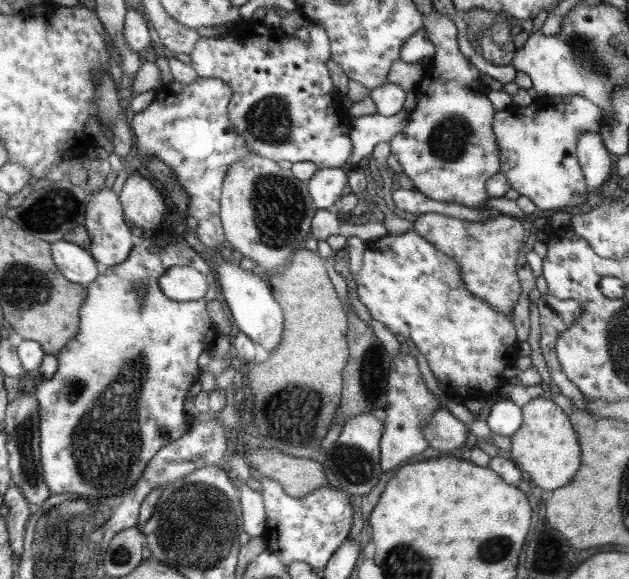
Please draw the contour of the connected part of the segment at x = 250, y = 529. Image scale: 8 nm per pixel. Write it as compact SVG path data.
M239 482L241 489L241 504L244 506L245 532L250 537L260 537L265 532L267 518L263 495L252 490L246 483Z

